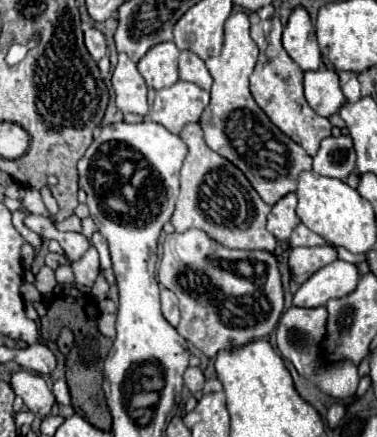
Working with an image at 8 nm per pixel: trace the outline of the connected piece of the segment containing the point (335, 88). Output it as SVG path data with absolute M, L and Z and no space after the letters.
M317 69L309 71L303 77L305 85L305 99L309 107L323 117L329 117L339 111L339 107L345 103L345 95L341 91L339 75L333 69Z

